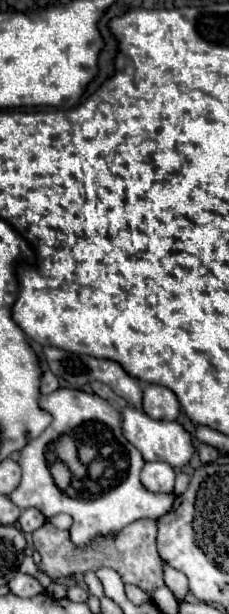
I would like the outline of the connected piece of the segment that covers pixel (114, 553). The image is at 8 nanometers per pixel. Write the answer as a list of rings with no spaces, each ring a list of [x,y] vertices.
[[[144,518],[128,524],[120,530],[116,538],[98,538],[88,548],[78,548],[70,542],[66,536],[66,530],[58,530],[54,524],[46,522],[40,526],[34,534],[34,548],[42,556],[38,568],[46,572],[52,580],[62,576],[78,576],[86,570],[100,570],[100,568],[112,568],[120,574],[124,584],[136,584],[144,592],[154,592],[156,588],[164,586],[164,562],[156,552],[156,520]]]

